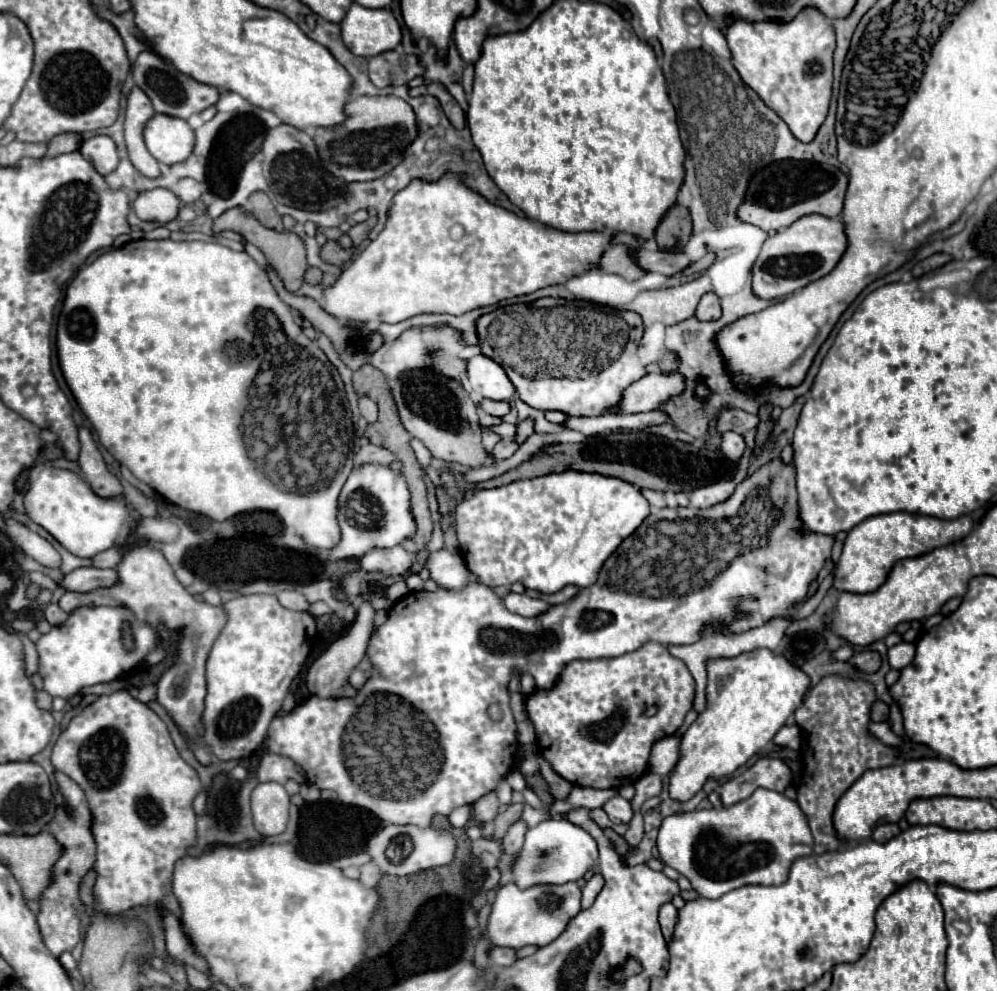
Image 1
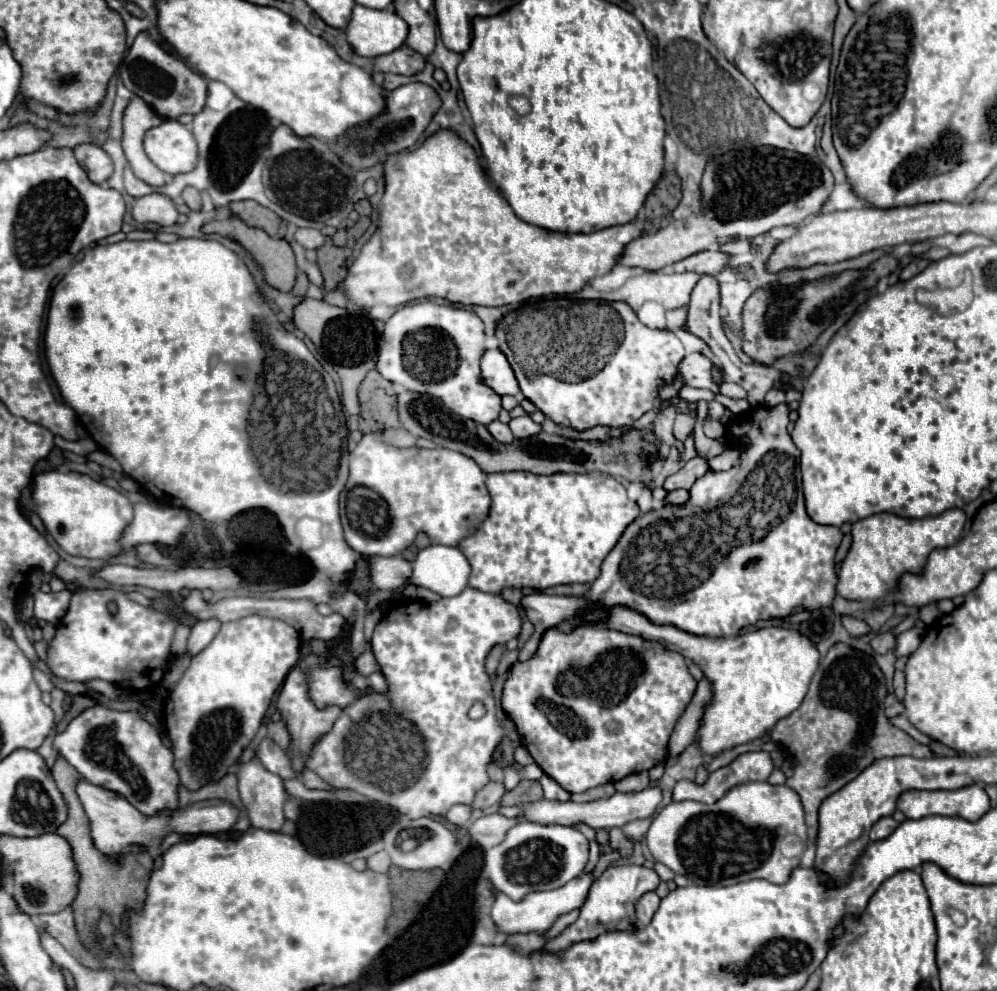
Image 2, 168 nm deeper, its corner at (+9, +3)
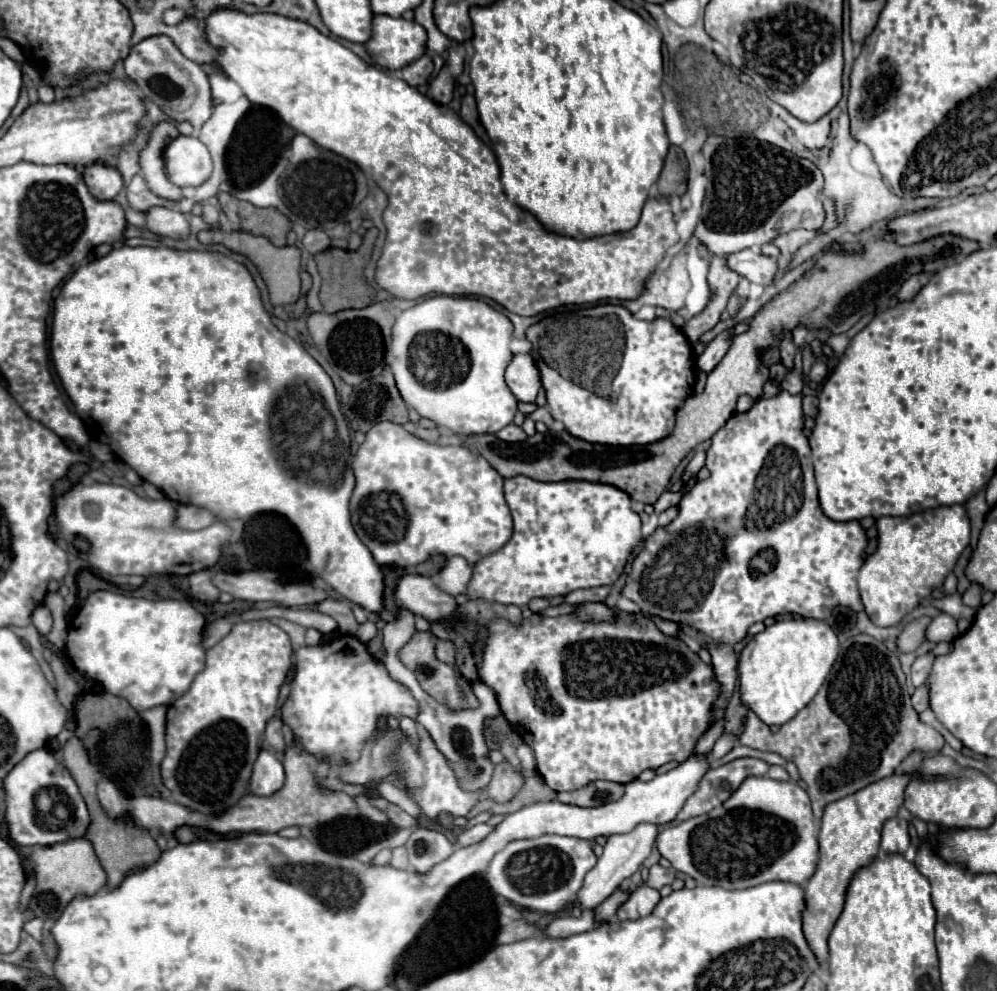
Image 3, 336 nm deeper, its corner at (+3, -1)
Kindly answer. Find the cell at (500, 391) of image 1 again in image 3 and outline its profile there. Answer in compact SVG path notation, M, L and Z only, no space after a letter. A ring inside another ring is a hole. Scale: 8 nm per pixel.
M515 354L507 366L505 380L519 402L535 402L537 392L541 390L539 368L535 368L531 354Z

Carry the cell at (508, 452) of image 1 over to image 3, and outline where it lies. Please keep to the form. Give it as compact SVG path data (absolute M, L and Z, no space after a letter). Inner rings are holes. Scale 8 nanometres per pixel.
M509 424L503 430L499 430L497 436L501 440L505 440L505 442L523 442L527 438L527 434L523 432L523 428L521 426L515 426L515 424Z

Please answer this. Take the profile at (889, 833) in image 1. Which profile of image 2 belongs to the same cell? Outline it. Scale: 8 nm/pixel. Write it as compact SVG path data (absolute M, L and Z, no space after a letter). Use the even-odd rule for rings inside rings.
M891 816L877 820L877 822L873 824L873 828L871 828L871 834L869 834L869 836L871 836L871 842L877 842L877 840L887 838L897 826L899 826L899 824L897 824Z

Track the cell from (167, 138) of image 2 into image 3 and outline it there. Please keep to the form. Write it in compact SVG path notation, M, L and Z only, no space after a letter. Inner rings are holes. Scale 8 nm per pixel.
M179 136L165 148L167 178L175 186L201 186L213 172L207 146L193 136Z

